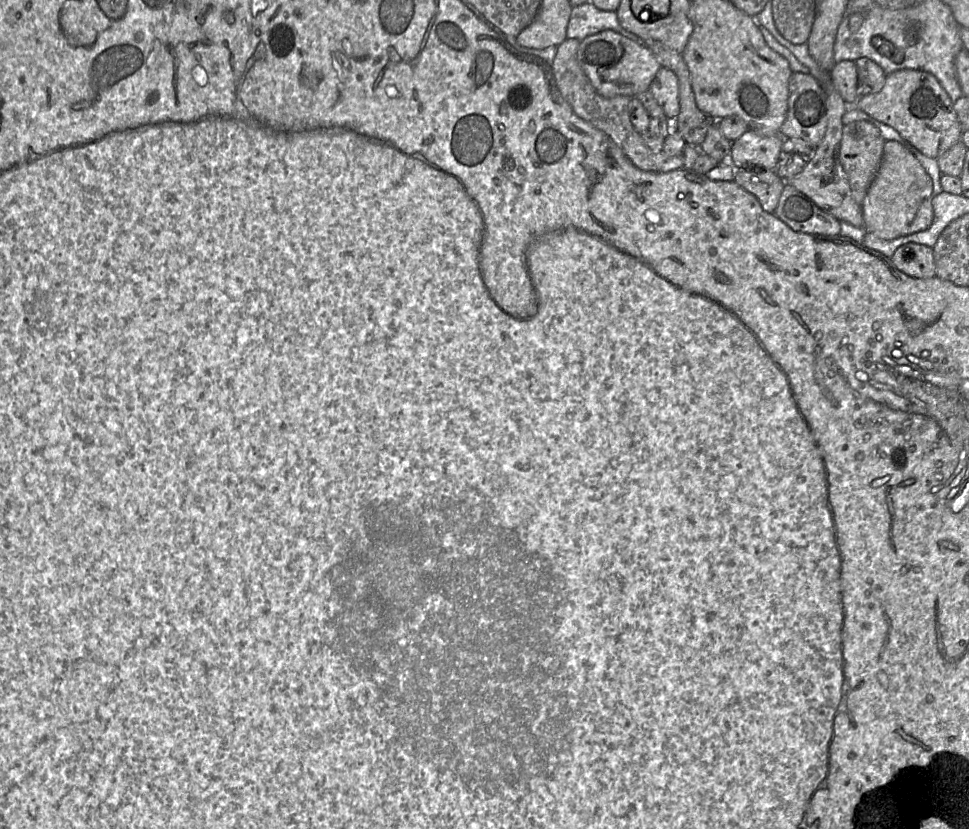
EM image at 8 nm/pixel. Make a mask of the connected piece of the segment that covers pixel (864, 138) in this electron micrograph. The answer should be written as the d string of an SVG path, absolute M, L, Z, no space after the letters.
M867 121L844 125L839 160L847 175L854 199L861 204L880 167L886 140Z

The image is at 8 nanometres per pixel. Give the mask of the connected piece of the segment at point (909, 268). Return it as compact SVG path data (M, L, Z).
M915 242L906 243L896 249L892 263L901 272L915 278L935 277L933 248Z

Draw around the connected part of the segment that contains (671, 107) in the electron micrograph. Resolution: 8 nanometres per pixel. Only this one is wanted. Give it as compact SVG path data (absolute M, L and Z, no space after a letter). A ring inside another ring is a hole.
M661 67L648 91L663 109L664 115L670 120L675 120L679 114L679 86L676 74Z

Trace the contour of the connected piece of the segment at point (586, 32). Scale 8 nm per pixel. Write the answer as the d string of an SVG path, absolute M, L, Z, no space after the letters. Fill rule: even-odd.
M590 2L572 7L566 32L568 39L582 41L605 30L612 30L633 41L642 42L636 35L621 27L615 11L599 10Z

